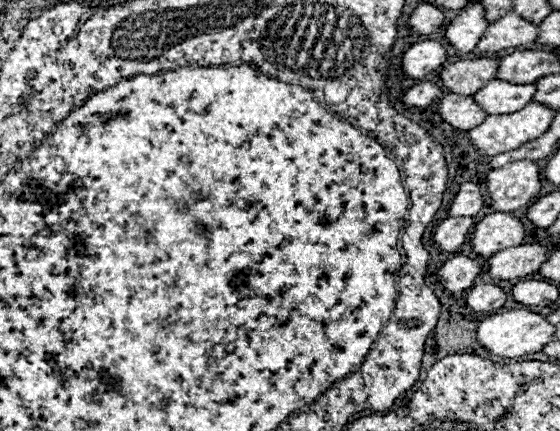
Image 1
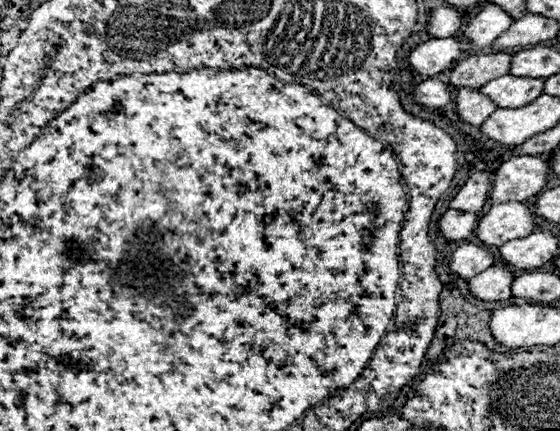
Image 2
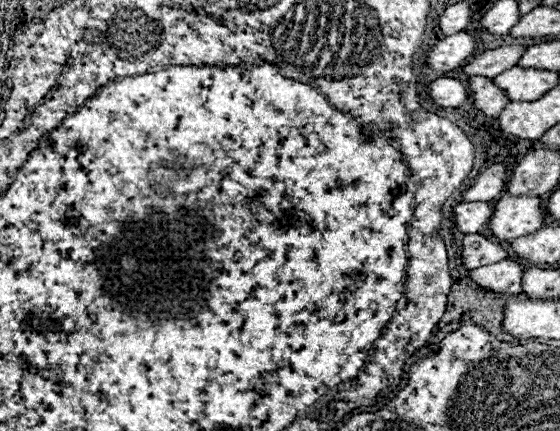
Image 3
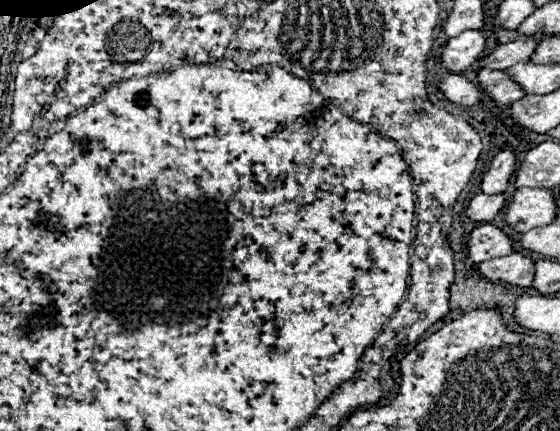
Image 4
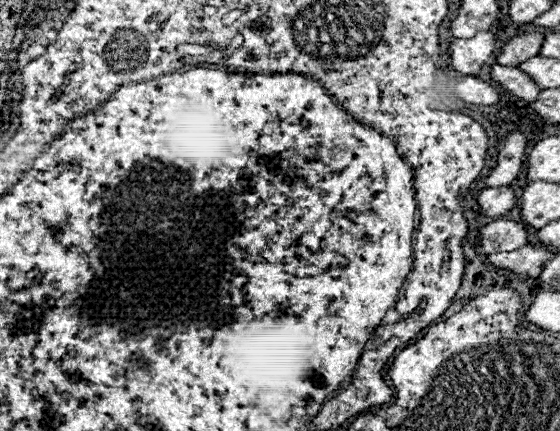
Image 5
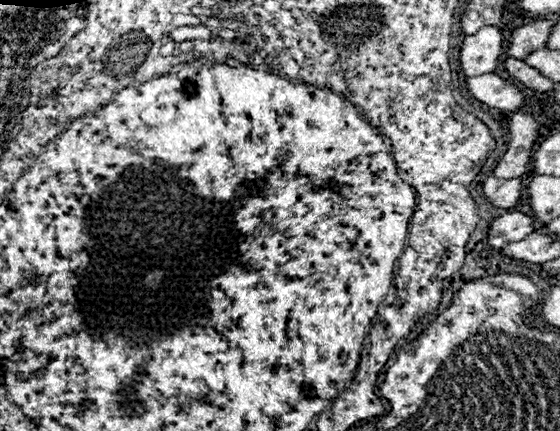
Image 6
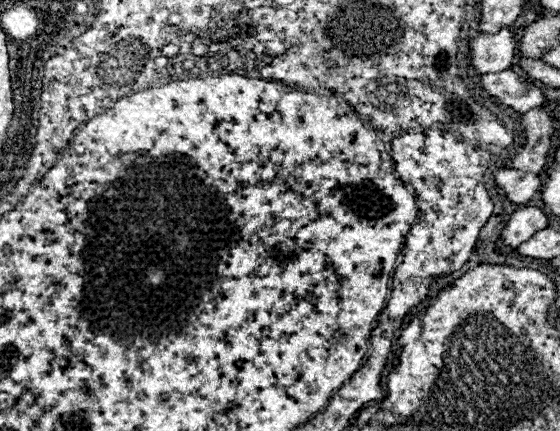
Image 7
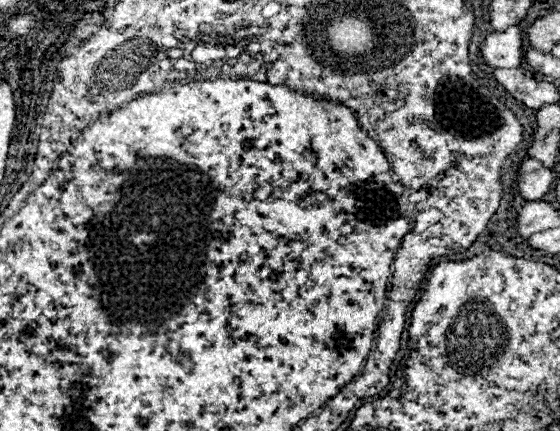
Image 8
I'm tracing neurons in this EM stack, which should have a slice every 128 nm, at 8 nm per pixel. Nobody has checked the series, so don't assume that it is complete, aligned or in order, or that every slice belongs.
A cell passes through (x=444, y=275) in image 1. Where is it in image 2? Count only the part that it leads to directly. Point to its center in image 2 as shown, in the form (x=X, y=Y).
(x=470, y=259)

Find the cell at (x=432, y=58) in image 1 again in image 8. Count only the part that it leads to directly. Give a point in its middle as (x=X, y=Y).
(x=503, y=50)

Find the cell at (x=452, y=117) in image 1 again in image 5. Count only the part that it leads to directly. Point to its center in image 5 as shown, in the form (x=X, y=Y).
(x=519, y=85)

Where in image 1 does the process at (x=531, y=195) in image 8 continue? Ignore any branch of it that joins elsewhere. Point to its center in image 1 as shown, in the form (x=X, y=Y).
(x=451, y=236)

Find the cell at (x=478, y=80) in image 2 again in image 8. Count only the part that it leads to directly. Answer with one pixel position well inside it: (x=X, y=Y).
(x=548, y=31)

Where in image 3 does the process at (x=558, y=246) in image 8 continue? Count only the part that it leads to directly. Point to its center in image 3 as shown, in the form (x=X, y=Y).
(x=506, y=277)

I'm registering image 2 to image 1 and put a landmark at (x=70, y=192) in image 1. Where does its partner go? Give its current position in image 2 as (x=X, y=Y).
(x=70, y=186)

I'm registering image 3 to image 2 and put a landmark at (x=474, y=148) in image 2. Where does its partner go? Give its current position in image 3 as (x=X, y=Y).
(x=477, y=148)

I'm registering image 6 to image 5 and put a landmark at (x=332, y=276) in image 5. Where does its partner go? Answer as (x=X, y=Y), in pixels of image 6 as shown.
(x=327, y=269)

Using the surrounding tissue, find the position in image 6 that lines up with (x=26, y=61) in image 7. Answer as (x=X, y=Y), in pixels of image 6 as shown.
(x=27, y=64)

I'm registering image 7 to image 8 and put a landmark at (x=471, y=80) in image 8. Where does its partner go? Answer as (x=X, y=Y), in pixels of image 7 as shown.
(x=471, y=80)

